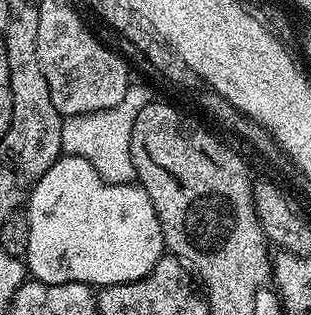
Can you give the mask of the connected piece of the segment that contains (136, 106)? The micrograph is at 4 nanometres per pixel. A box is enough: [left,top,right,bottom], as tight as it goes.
[61,86,150,183]

